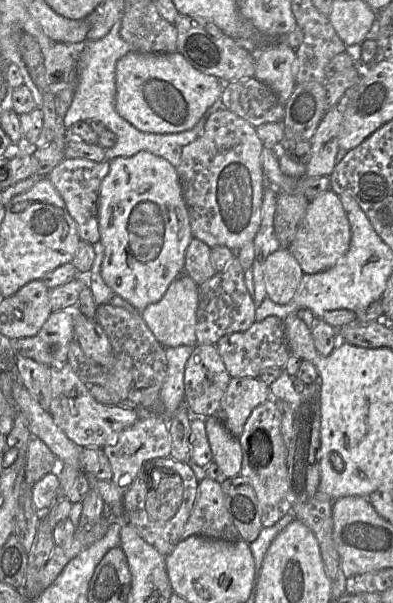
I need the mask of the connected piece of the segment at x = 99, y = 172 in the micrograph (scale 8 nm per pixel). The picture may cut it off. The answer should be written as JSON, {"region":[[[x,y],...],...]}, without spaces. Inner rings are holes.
{"region":[[[64,158],[47,178],[65,203],[68,213],[77,224],[82,241],[94,244],[100,240],[98,206],[101,182],[109,172],[109,161],[95,162],[84,158]]]}

